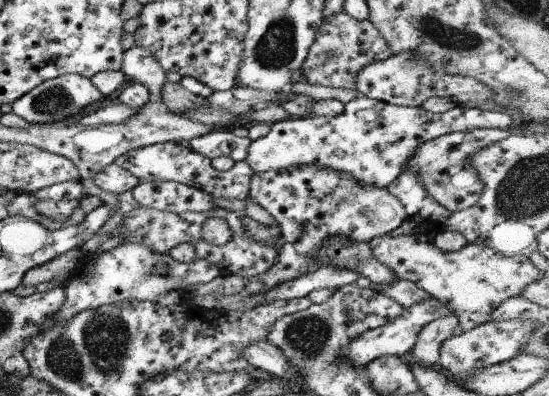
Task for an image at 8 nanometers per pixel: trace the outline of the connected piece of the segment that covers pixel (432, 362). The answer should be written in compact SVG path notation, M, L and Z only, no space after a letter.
M449 315L437 318L421 328L415 346L413 358L426 367L438 367L441 344L451 336L462 333L461 325L456 316Z

